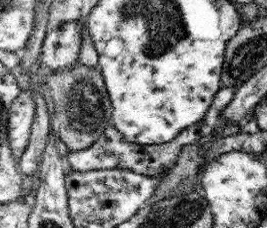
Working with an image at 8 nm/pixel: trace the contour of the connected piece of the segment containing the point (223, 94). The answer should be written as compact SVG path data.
M235 87L220 88L215 95L215 99L212 100L210 109L205 113L205 116L198 123L186 127L184 131L180 131L180 133L168 143L158 145L130 143L112 123L109 123L104 133L98 138L98 141L95 141L88 149L68 152L65 155L65 161L67 161L70 168L72 168L72 172L85 173L86 171L102 169L128 169L140 175L155 177L157 174L162 174L165 170L168 170L176 164L178 155L180 155L184 145L195 143L198 139L202 139L202 137L212 132L218 120L221 119L223 107L230 103L235 91Z

